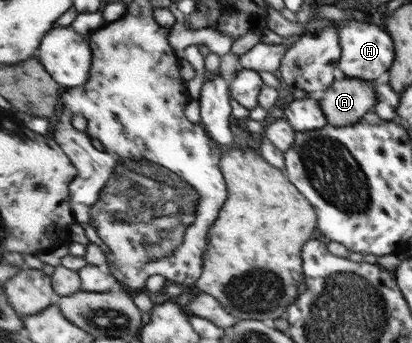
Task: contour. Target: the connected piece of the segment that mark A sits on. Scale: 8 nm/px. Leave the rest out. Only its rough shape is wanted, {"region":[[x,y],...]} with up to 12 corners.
{"region":[[343,77],[318,96],[327,125],[356,124],[376,104],[365,81]]}

